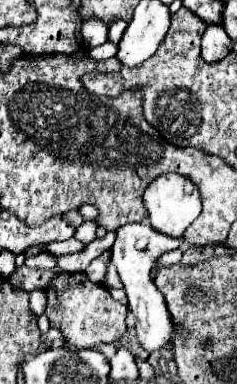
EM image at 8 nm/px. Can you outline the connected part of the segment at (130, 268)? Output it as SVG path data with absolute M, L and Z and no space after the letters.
M146 221L126 223L116 231L116 241L112 245L112 263L116 265L124 291L128 295L128 307L136 315L138 341L146 351L158 351L162 347L172 347L172 339L178 329L174 325L174 321L170 319L162 293L156 289L156 285L152 281L152 269L160 255L164 255L166 251L178 249L180 243L182 243L182 239L172 239L172 237L162 235L162 233L154 231Z

